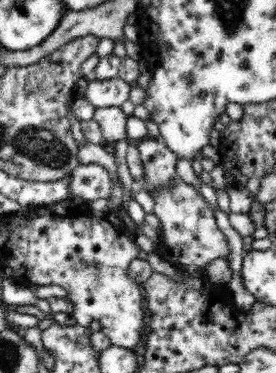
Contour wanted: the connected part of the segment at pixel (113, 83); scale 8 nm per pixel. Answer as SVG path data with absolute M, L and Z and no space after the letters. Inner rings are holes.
M118 77L102 81L92 79L84 98L95 108L115 107L120 110L122 104L128 100L130 90L130 83Z

